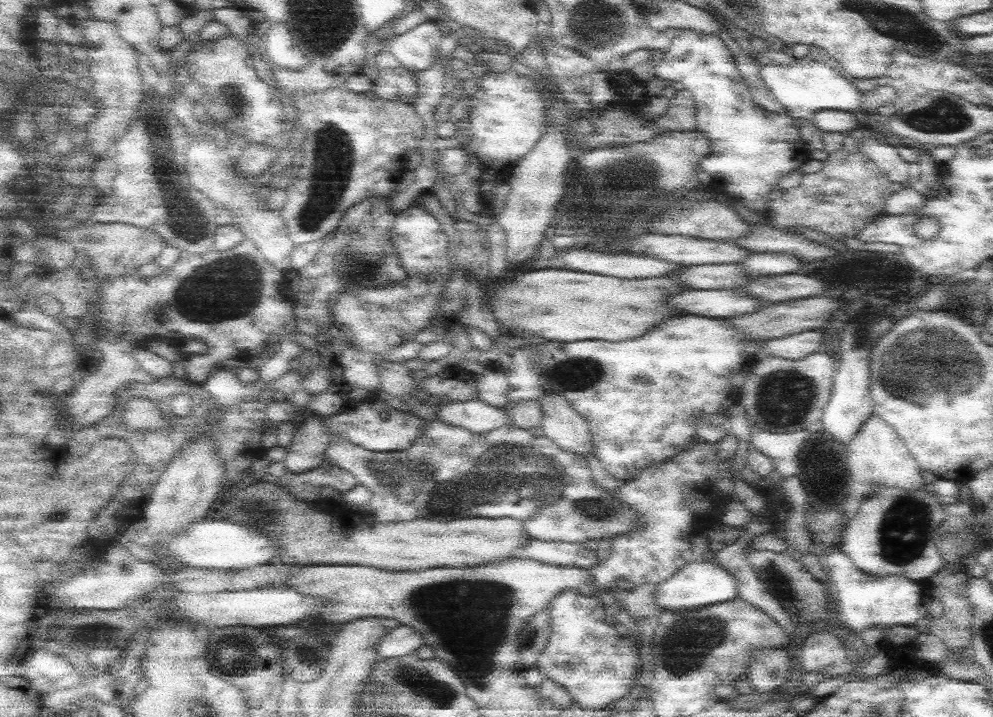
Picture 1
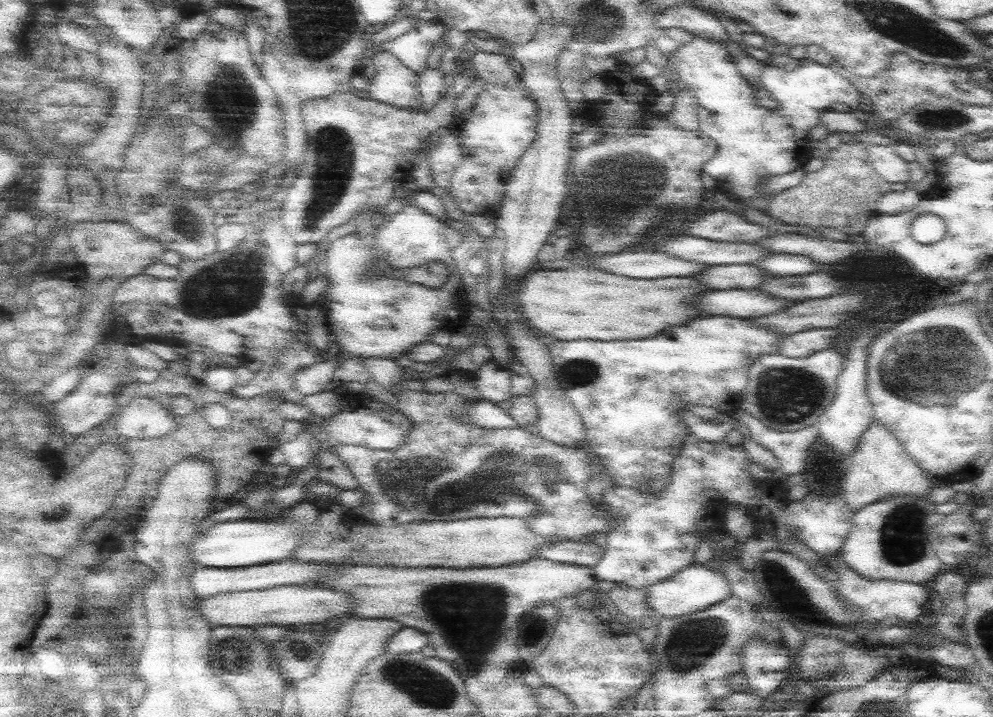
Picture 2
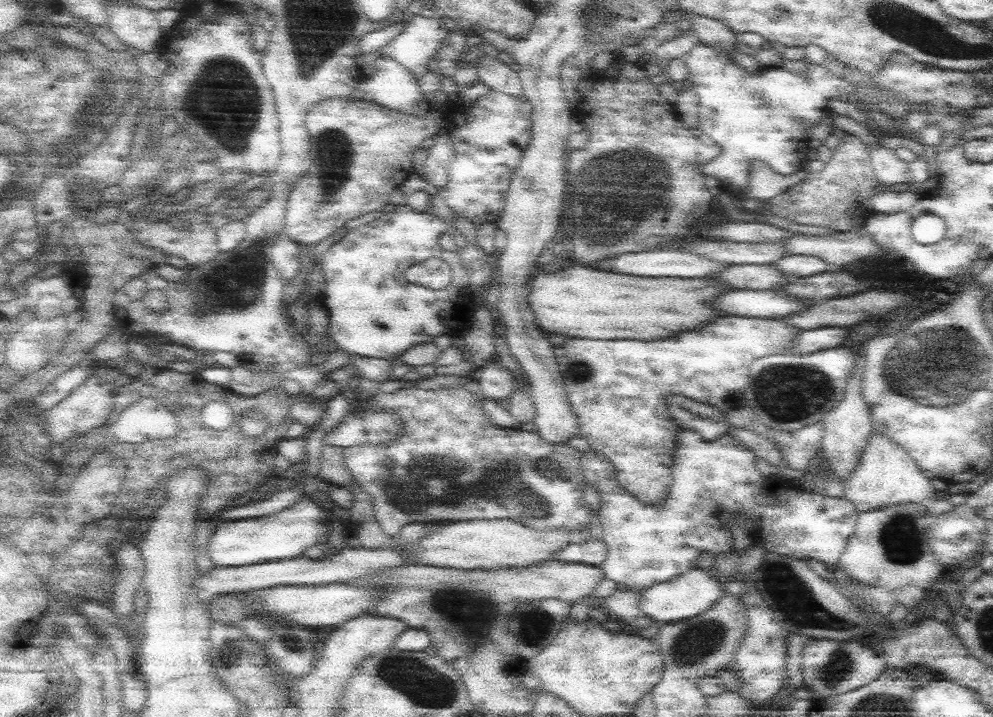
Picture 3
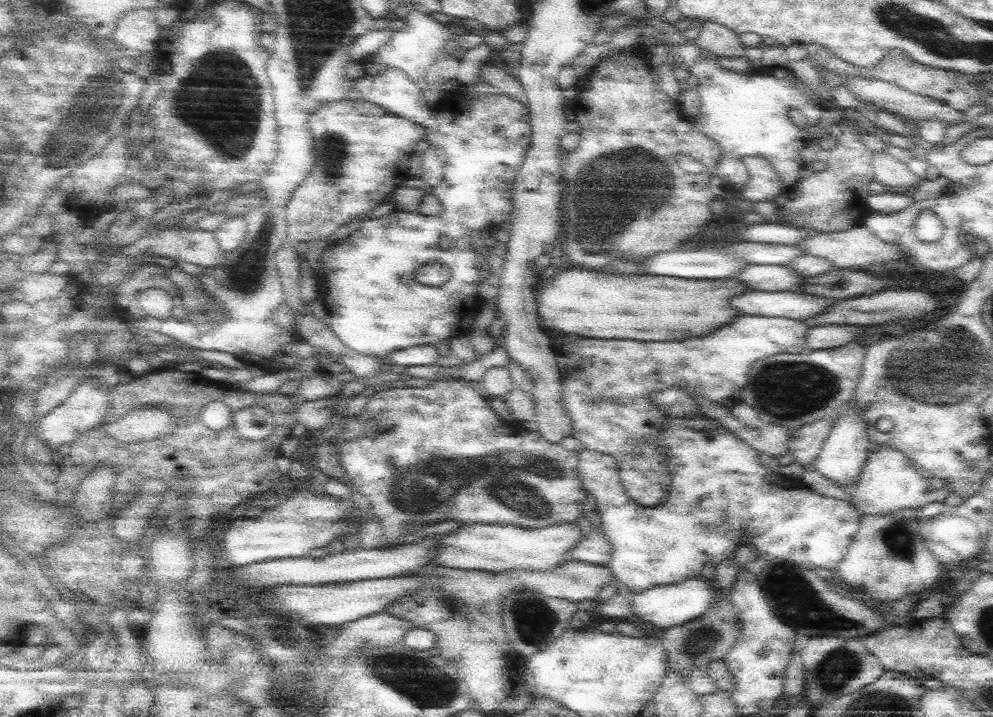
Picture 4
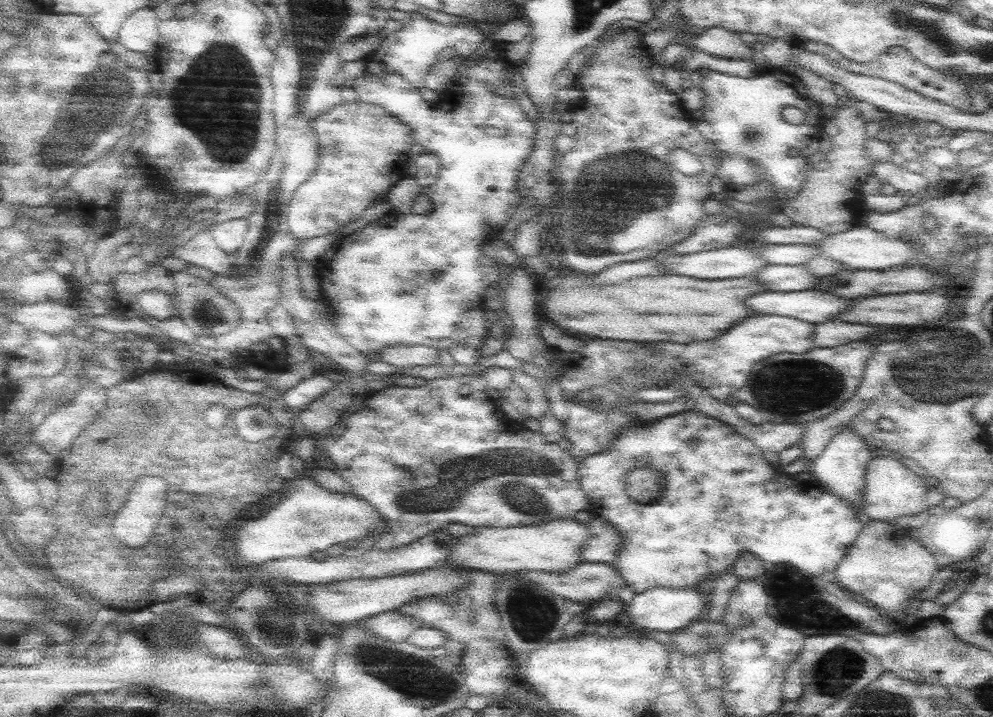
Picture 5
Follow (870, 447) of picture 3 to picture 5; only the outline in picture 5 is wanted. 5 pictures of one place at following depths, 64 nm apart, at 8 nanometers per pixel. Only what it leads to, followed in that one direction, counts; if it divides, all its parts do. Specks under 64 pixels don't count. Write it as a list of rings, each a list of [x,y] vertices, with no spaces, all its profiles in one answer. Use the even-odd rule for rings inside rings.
[[[894,454],[872,458],[864,479],[862,509],[872,521],[886,523],[896,523],[902,516],[920,514],[928,509],[940,509],[946,495],[939,487],[927,483],[927,479],[906,468]]]

